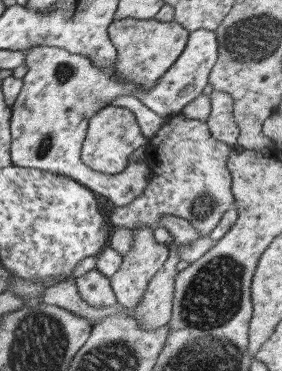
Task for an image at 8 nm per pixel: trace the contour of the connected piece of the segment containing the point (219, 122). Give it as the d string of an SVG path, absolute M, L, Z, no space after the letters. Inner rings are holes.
M213 90L212 94L209 95L209 98L211 99L211 112L206 122L195 119L188 119L184 112L165 119L165 122L158 130L158 133L154 135L154 163L152 163L152 145L150 145L150 160L147 160L147 162L152 169L151 179L142 195L139 195L132 203L129 203L124 207L117 207L112 215L110 215L109 222L114 229L122 230L125 233L131 232L132 229L137 228L138 226L150 226L152 229L155 229L155 227L162 227L160 221L163 215L173 215L189 221L191 226L194 227L194 229L199 233L199 235L201 235L201 237L206 237L210 235L211 231L220 223L224 213L226 213L226 211L235 205L235 197L233 196L231 190L232 177L230 176L229 169L226 166L228 156L230 154L236 153L236 151L240 149L237 143L239 129L238 124L235 122L233 116L232 96L228 95L228 92Z

